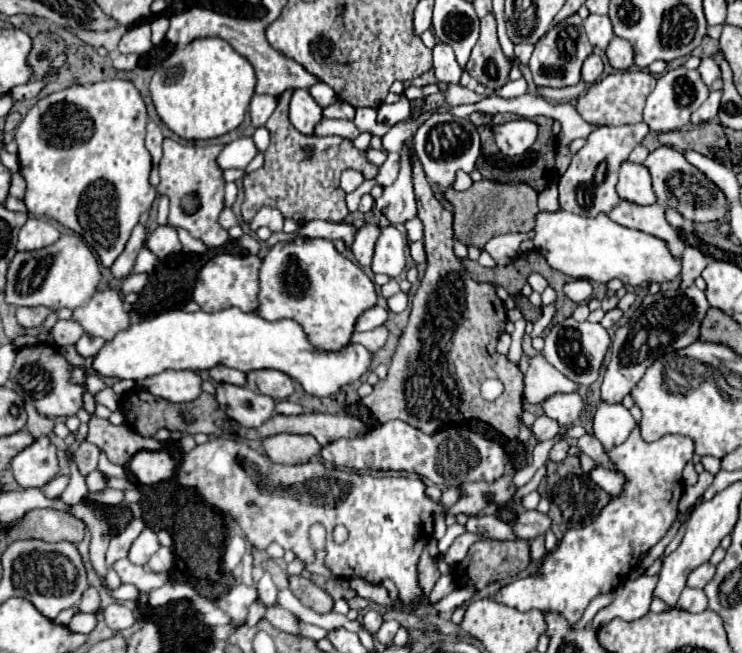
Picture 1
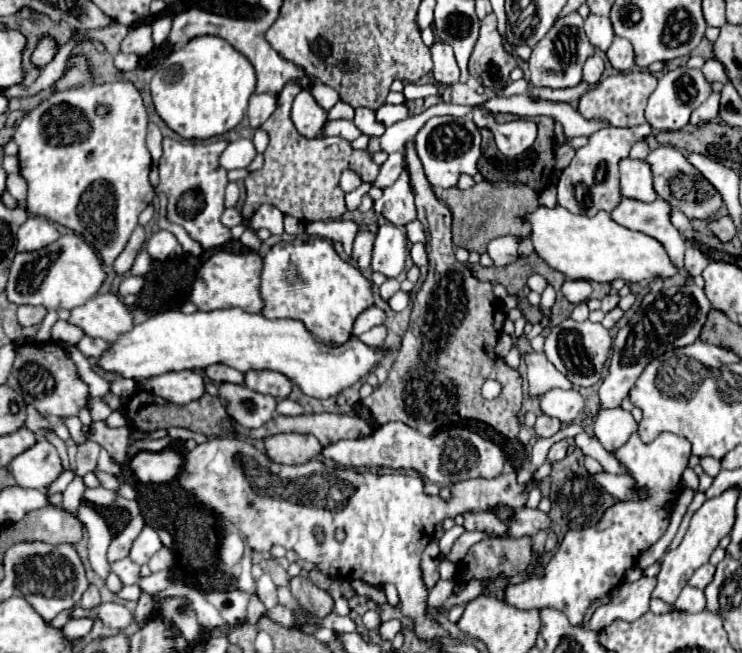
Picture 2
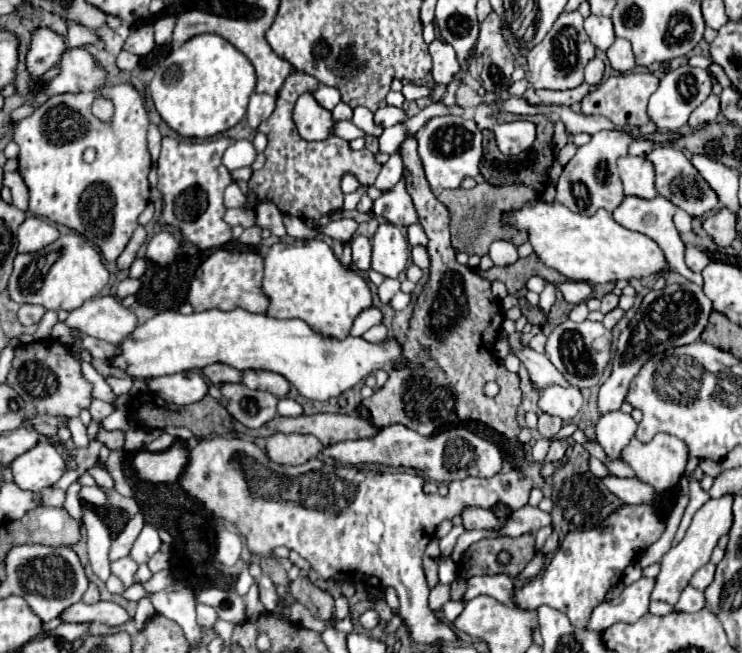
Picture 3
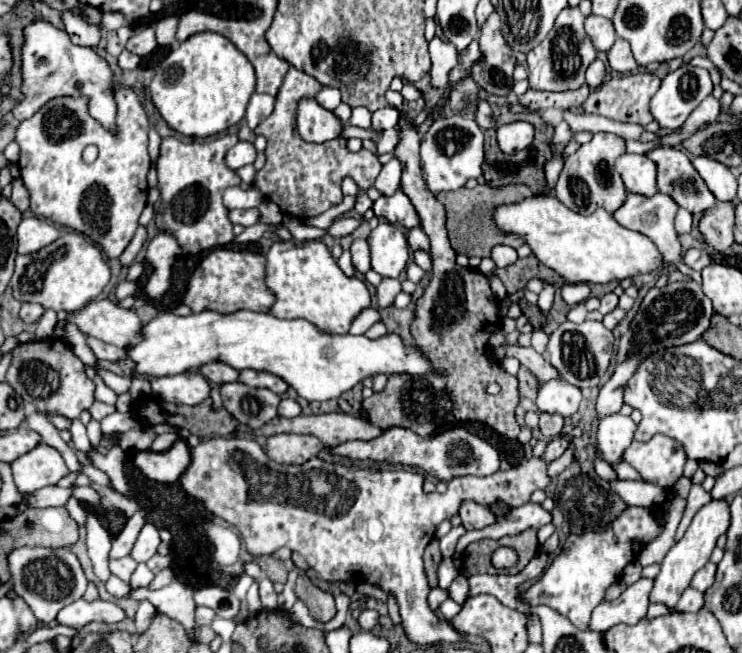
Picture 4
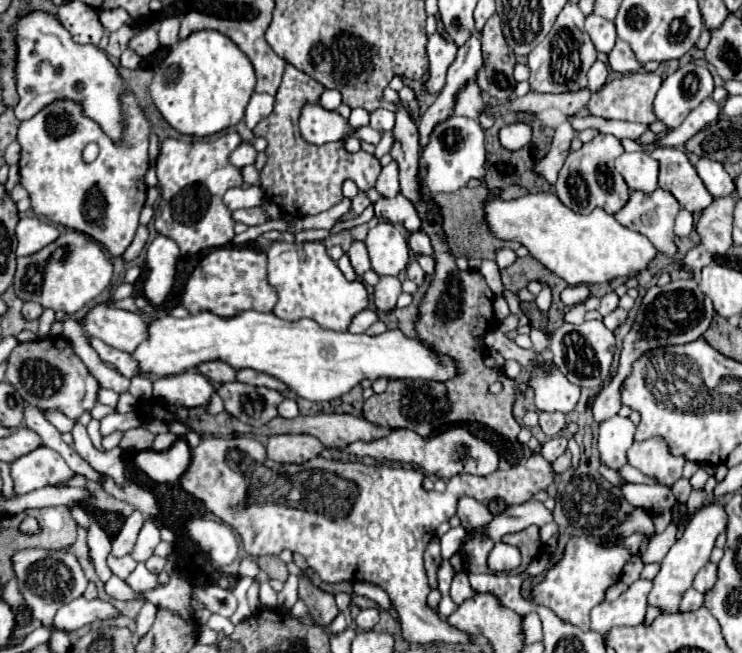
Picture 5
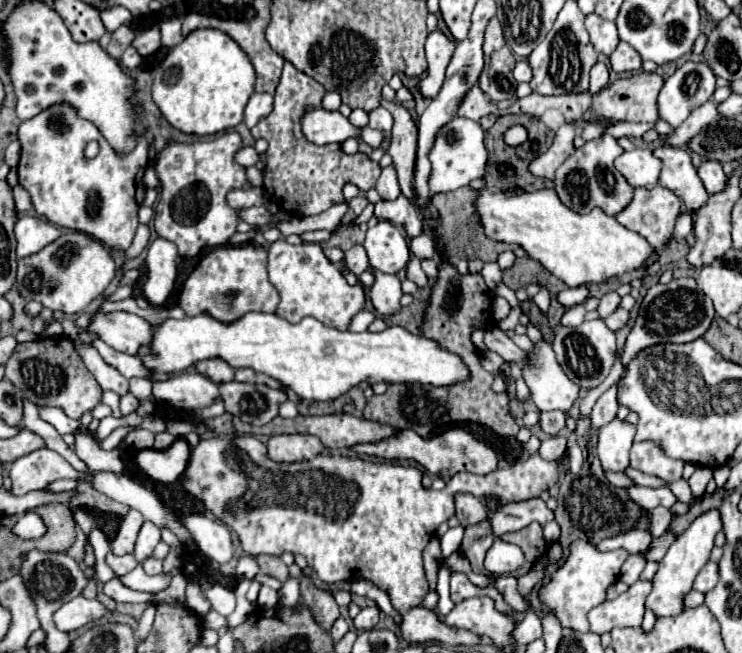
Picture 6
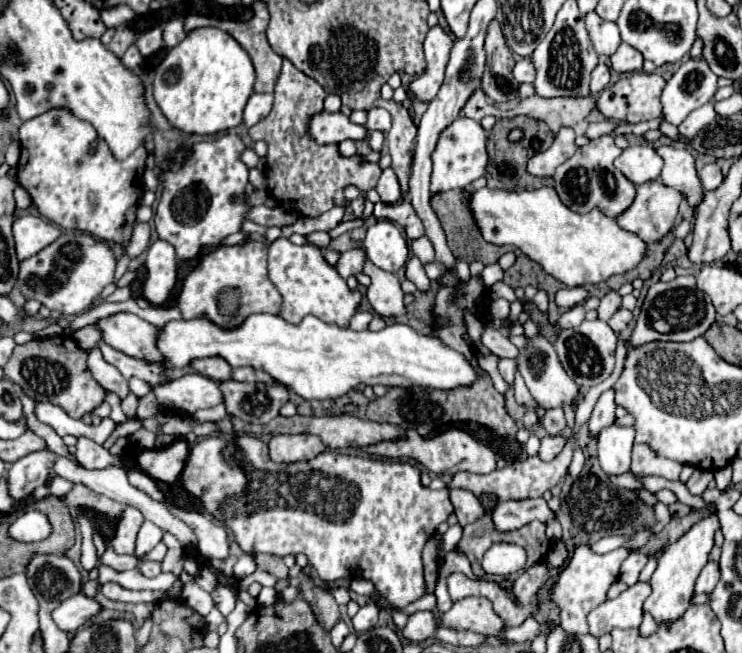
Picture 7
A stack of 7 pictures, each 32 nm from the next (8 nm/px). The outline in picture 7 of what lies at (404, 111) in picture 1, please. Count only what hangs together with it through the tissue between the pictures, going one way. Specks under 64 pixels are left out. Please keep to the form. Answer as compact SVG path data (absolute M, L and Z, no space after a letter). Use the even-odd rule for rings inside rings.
M384 108L368 110L368 124L366 124L366 128L388 132L390 126L392 126L392 116L390 116L388 110L384 110Z

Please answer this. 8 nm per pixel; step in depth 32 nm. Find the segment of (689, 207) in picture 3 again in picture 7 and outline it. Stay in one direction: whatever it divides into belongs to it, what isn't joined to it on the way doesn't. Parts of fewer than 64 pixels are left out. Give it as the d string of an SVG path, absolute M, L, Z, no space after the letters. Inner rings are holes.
M660 146L656 148L656 154L660 154L664 160L660 182L684 194L690 206L698 206L704 200L704 188L696 174L692 154L686 148L678 146Z

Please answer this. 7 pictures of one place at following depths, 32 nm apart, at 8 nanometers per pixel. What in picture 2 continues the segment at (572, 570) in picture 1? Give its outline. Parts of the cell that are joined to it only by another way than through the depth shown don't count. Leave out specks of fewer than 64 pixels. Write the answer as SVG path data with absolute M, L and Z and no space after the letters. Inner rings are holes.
M638 432L632 434L632 438L620 446L620 450L616 450L616 454L612 454L628 472L628 476L634 480L636 488L646 490L646 496L642 500L618 500L616 506L610 506L600 522L596 522L596 526L588 526L584 530L568 530L568 534L564 536L562 544L558 546L556 554L548 560L548 564L544 566L544 574L536 580L522 580L518 584L510 584L504 588L504 602L518 608L518 610L532 610L532 608L554 608L566 614L566 618L572 622L572 626L578 626L584 618L586 608L600 596L612 592L614 588L618 588L624 578L626 572L630 568L634 568L638 564L638 558L642 552L646 552L652 544L656 544L662 534L666 532L670 518L672 518L672 510L674 510L674 502L680 496L680 482L682 482L682 472L688 466L688 460L692 456L692 444L686 438L680 438L676 434L660 434L654 442L646 444L640 440Z

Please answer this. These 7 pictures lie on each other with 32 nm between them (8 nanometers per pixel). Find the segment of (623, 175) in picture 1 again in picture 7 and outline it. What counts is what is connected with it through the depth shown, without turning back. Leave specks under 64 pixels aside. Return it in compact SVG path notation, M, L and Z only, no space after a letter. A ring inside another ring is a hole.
M630 146L616 160L614 166L636 186L654 182L662 170L662 158L652 146Z

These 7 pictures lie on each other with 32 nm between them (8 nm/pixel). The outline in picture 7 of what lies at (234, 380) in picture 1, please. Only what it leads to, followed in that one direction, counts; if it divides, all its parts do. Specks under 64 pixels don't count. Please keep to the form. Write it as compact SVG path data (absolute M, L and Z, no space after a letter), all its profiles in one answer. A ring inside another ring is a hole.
M202 358L202 360L192 360L190 364L196 372L212 378L214 382L226 382L232 380L232 368L224 358Z

